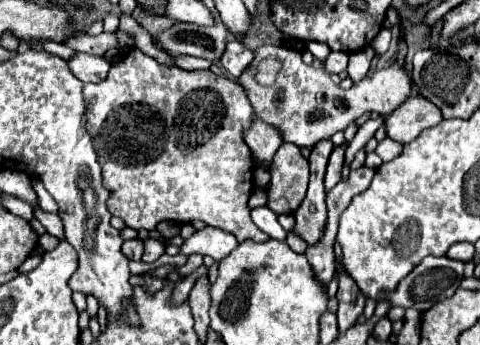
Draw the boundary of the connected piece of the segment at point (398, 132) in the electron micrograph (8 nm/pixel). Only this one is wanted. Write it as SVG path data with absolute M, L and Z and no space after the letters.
M410 95L394 113L386 119L386 131L388 137L392 137L398 143L410 143L416 139L424 129L436 127L442 121L440 109L426 101L420 95Z

